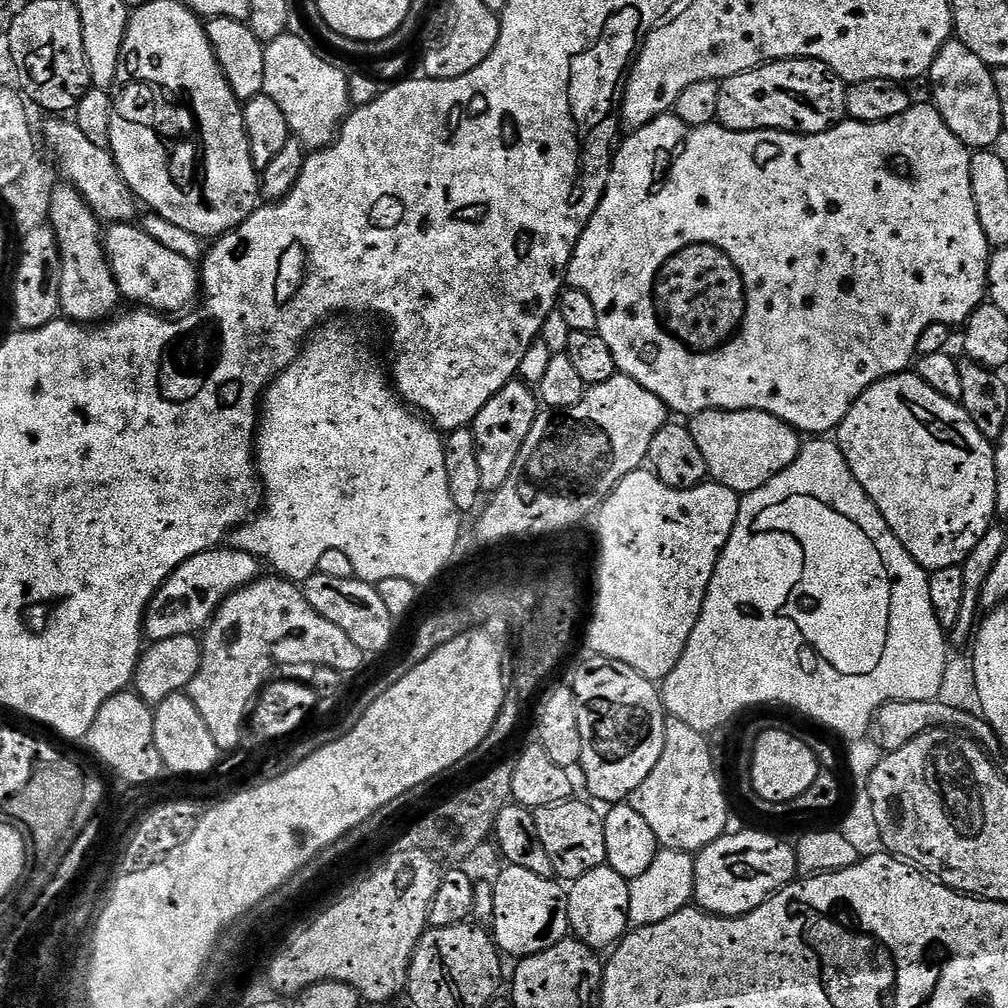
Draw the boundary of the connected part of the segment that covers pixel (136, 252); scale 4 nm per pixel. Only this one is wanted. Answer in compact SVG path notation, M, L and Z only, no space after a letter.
M130 222L122 224L112 224L112 252L110 248L110 263L112 265L113 279L119 287L121 297L134 301L134 304L140 303L153 311L159 311L164 314L178 314L176 312L190 307L198 296L198 290L202 288L202 276L198 274L198 267L195 261L184 258L180 254L174 253L166 246L149 235L141 227Z

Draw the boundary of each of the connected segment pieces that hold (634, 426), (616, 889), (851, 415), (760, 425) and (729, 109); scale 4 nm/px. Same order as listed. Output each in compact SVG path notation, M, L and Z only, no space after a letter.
M623 374L614 375L601 384L591 385L571 411L585 418L594 418L596 423L606 426L608 432L616 436L616 441L622 445L620 457L622 471L625 474L637 471L643 465L640 463L648 460L648 451L654 442L654 434L658 434L660 427L670 420L669 409L663 400L634 378Z
M601 866L582 874L578 879L571 881L568 893L568 921L573 933L583 940L589 948L601 950L611 949L619 945L628 935L630 925L630 890L629 881L625 880L618 870Z
M915 371L871 384L856 399L838 429L838 443L857 482L880 508L908 553L925 570L963 565L998 516L996 449L963 404L934 390Z
M711 408L691 417L690 427L708 463L708 476L741 494L758 490L775 473L786 470L802 447L801 433L769 412L721 412Z
M811 58L773 60L723 81L716 120L735 132L783 128L793 132L825 132L845 119L848 89L839 72Z

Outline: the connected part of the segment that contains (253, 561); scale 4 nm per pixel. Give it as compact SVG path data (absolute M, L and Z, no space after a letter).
M217 546L182 562L172 572L168 581L156 591L156 597L148 606L148 614L145 621L146 636L149 641L155 642L162 639L174 638L175 635L193 635L200 634L207 629L212 622L218 609L224 600L236 592L239 588L244 588L251 584L253 580L261 575L261 561L249 552L240 552L231 546Z

